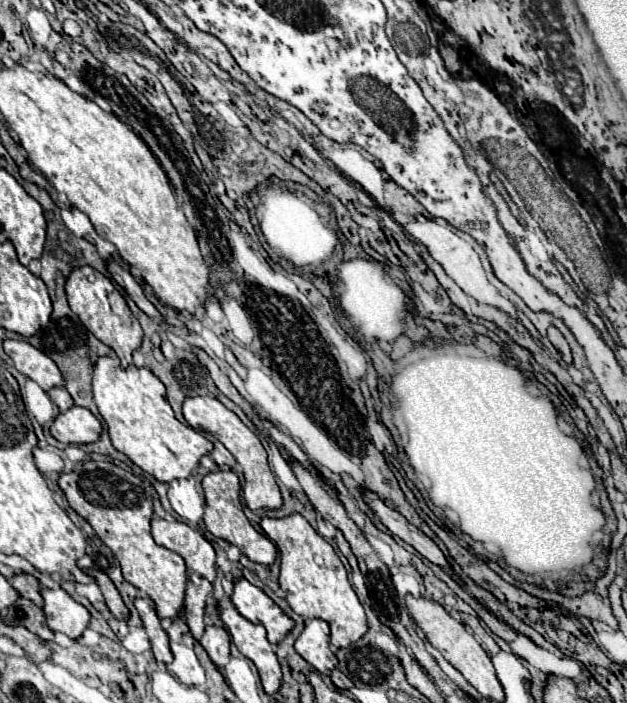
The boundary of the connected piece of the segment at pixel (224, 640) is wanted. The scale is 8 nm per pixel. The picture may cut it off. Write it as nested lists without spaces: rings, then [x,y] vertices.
[[[208,626],[200,638],[200,644],[218,668],[224,668],[228,664],[228,660],[230,660],[230,636],[226,634],[226,630],[222,630],[220,626]]]

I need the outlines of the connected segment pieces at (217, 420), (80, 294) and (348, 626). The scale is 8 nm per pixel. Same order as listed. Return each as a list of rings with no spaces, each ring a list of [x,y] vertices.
[[[194,396],[194,398],[184,400],[182,414],[194,430],[204,430],[204,432],[212,434],[214,438],[218,438],[230,450],[230,454],[236,458],[236,462],[242,466],[244,482],[246,482],[244,484],[244,500],[250,510],[258,510],[258,508],[274,510],[274,508],[282,506],[282,496],[280,496],[276,478],[268,466],[266,450],[264,450],[262,442],[232,410],[228,410],[220,400],[216,400],[212,396]]]
[[[80,266],[74,268],[70,272],[70,276],[66,278],[66,296],[68,296],[68,304],[72,308],[74,314],[78,314],[80,322],[106,346],[110,346],[118,358],[120,358],[121,366],[127,368],[132,365],[132,352],[136,348],[140,348],[142,344],[142,328],[138,324],[138,320],[130,314],[130,308],[122,296],[122,292],[116,288],[116,284],[100,274],[98,270],[90,268],[90,266]]]
[[[302,514],[286,518],[262,518],[262,530],[280,550],[280,588],[286,592],[286,602],[302,618],[320,618],[330,626],[330,644],[346,648],[368,632],[364,608],[348,582],[344,564],[334,548],[308,524]]]

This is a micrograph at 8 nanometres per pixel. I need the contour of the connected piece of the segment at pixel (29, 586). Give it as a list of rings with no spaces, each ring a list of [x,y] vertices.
[[[16,574],[10,578],[12,588],[22,596],[32,600],[36,606],[42,606],[42,596],[40,596],[40,582],[34,576],[28,574]]]

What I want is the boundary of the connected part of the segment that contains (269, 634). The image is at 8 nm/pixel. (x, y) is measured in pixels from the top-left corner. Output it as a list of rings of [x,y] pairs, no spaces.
[[[246,578],[234,582],[234,592],[230,598],[236,610],[248,622],[266,628],[266,638],[270,644],[278,644],[294,628],[294,622],[274,604],[274,600],[268,598],[264,590],[250,584]]]

